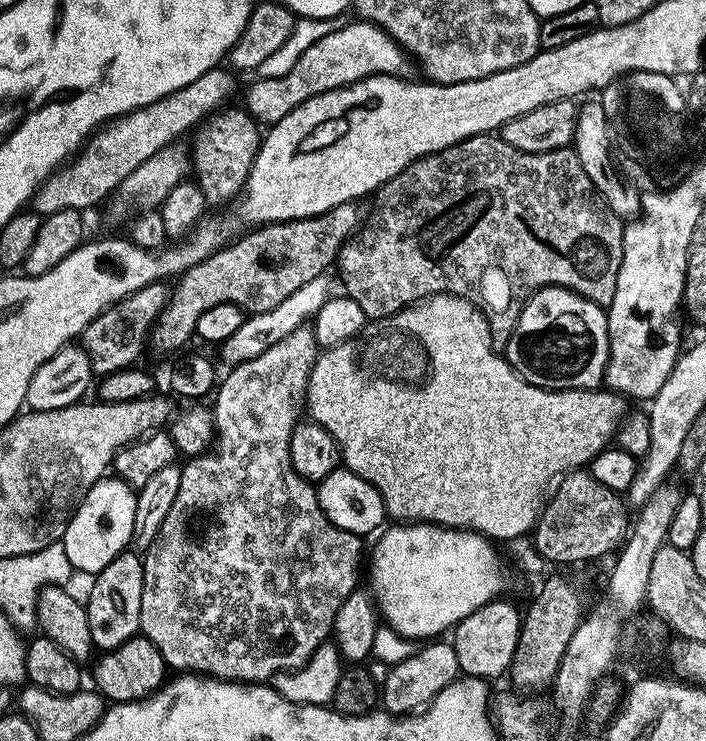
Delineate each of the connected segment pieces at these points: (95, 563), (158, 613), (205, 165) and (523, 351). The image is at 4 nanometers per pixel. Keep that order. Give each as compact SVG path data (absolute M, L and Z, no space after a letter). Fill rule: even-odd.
M119 478L102 479L85 494L79 508L73 511L72 518L68 521L68 529L63 538L66 555L77 573L85 572L89 578L95 578L102 570L106 570L106 566L110 566L110 562L114 562L114 558L118 558L133 547L138 502L137 489L131 488L128 483Z
M301 326L297 328L294 334L290 334L290 338L286 338L282 342L278 342L278 346L274 346L270 350L266 350L266 354L262 354L258 358L254 358L250 362L240 364L237 368L231 369L227 374L228 377L223 377L222 383L219 385L218 391L215 393L214 401L216 400L216 420L214 416L214 432L215 440L214 447L205 452L203 456L198 456L187 461L188 465L183 465L182 482L178 491L178 498L175 499L174 506L171 507L170 514L166 517L166 522L163 522L160 533L157 534L156 541L153 542L151 548L147 550L143 557L144 562L144 589L142 590L142 622L140 623L140 631L144 637L150 642L154 642L154 646L158 646L158 650L162 654L162 658L167 662L169 669L175 670L180 674L192 674L199 670L203 675L209 678L215 678L225 682L235 682L238 684L262 684L272 682L281 674L286 672L295 672L297 668L304 668L309 660L312 659L317 650L322 645L329 643L333 639L336 631L336 619L338 618L338 610L342 610L342 606L346 602L346 598L350 598L358 591L356 584L360 580L360 544L361 537L350 534L346 530L342 530L338 526L334 526L326 518L326 514L320 505L319 491L307 480L303 480L294 470L294 466L290 462L290 438L294 434L298 417L296 417L296 407L300 407L305 403L308 394L308 379L312 376L312 371L317 360L320 359L322 348L317 343L315 331L311 327Z
M247 111L227 112L209 119L205 132L200 130L195 133L196 148L194 146L191 149L195 183L204 191L206 200L213 205L223 200L235 201L243 193L262 143L261 125Z
M543 288L525 304L506 359L529 384L590 392L604 384L609 354L607 311L567 288Z

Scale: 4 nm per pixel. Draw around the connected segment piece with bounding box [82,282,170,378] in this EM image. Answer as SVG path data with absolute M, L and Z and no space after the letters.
M161 282L146 286L138 294L128 296L114 307L107 308L93 324L84 331L82 347L92 363L92 371L103 378L133 367L136 360L149 347L149 336L159 316L166 310L170 299L170 288Z

